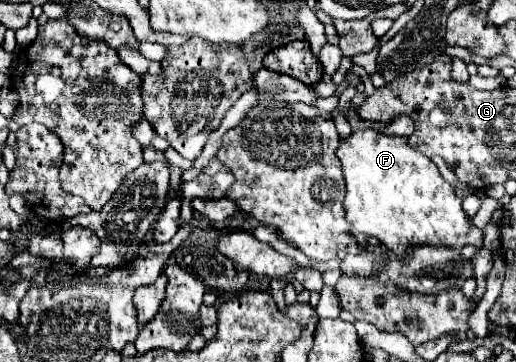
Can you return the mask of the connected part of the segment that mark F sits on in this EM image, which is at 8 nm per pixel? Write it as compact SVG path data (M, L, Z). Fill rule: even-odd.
M374 129L352 131L340 141L338 159L342 163L346 181L346 221L360 247L367 247L367 240L376 237L404 261L408 245L444 245L452 249L462 249L464 245L482 245L482 229L472 225L470 217L462 209L462 201L454 195L452 185L442 179L438 167L426 155L408 145L408 137L384 135Z

